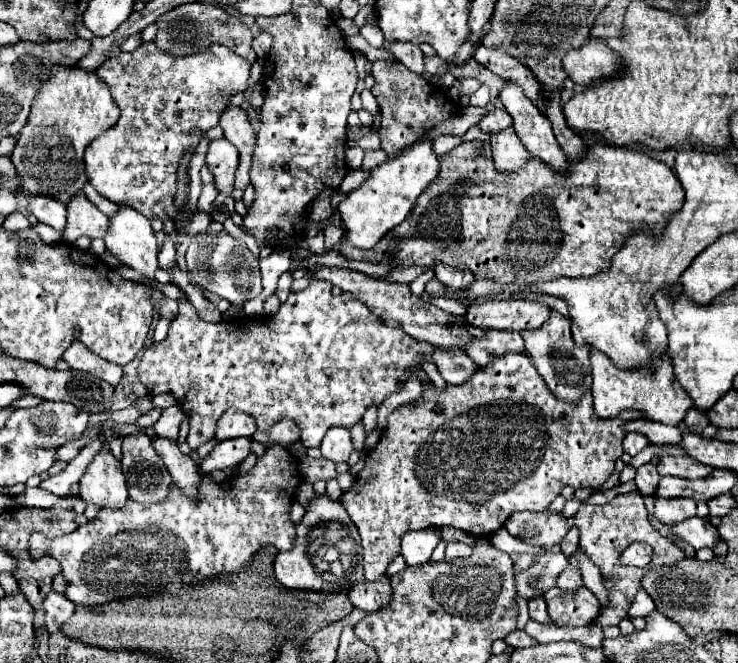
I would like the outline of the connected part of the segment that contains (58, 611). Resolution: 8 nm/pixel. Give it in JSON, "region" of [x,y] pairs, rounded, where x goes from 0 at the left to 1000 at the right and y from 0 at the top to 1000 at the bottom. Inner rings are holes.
{"region":[[[68,893],[60,905],[60,923],[62,923],[62,950],[68,956],[76,956],[79,950],[84,950],[84,944],[92,938],[92,932],[100,926],[103,914],[87,902],[87,896],[79,893]]]}

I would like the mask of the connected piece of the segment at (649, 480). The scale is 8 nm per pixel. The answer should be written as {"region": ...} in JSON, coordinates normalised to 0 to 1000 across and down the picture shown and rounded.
{"region":[[[873,700],[862,709],[862,733],[864,733],[864,742],[870,748],[886,748],[889,742],[889,727],[894,724],[892,712],[889,712],[889,703],[886,700]]]}

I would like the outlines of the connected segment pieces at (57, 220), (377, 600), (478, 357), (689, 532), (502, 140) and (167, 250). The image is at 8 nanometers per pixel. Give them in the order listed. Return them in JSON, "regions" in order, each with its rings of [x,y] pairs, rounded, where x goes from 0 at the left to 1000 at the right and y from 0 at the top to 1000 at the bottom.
{"regions":[[[[35,296],[35,302],[51,335],[65,338],[81,350],[89,344],[89,311],[81,302],[73,302],[68,296]]],[[[520,872],[520,875],[512,875],[512,878],[482,881],[472,893],[472,902],[480,911],[480,917],[485,917],[496,926],[504,926],[504,923],[526,914],[526,908],[528,908],[528,878]]],[[[661,498],[656,501],[656,510],[640,510],[640,516],[631,525],[631,534],[648,549],[659,552],[672,537],[683,537],[683,531],[705,531],[710,534],[710,513],[702,501],[672,501]]],[[[940,778],[935,784],[927,784],[921,790],[911,790],[908,796],[919,811],[935,817],[943,830],[967,827],[978,814],[973,796],[967,796],[954,781],[946,781],[946,778]]],[[[686,193],[675,202],[667,202],[667,238],[669,238],[669,253],[678,262],[694,262],[705,256],[715,241],[715,229],[705,217],[696,193]]],[[[225,356],[225,362],[222,362],[222,371],[220,371],[220,377],[217,377],[214,392],[217,392],[217,398],[220,398],[220,407],[225,407],[225,410],[230,410],[230,398],[238,395],[238,377],[236,377],[236,368],[233,368],[233,362],[230,362],[228,356]]]]}

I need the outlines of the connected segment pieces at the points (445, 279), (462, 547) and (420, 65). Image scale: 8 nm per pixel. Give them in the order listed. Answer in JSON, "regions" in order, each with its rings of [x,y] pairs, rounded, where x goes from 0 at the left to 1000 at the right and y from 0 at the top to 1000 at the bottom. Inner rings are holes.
{"regions":[[[[591,398],[588,401],[588,410],[591,410],[591,419],[607,431],[607,434],[634,434],[640,425],[642,425],[642,416],[631,407],[631,410],[623,410],[618,404],[610,404],[610,401],[599,401],[599,398]]],[[[610,817],[604,824],[604,845],[618,845],[618,842],[634,842],[640,836],[640,824],[629,817]]],[[[534,63],[534,66],[526,69],[526,75],[553,106],[558,106],[564,112],[572,112],[575,109],[575,81],[572,81],[572,75],[564,66],[556,66],[556,63]]]]}

